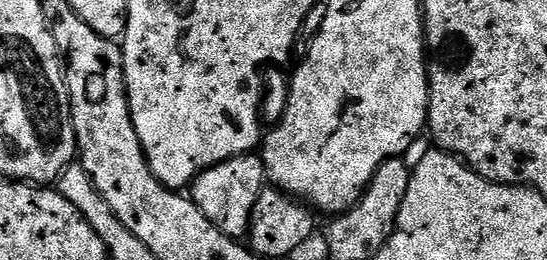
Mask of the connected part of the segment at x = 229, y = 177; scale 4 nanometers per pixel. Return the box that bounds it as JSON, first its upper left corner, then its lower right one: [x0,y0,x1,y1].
[190,154,265,241]

